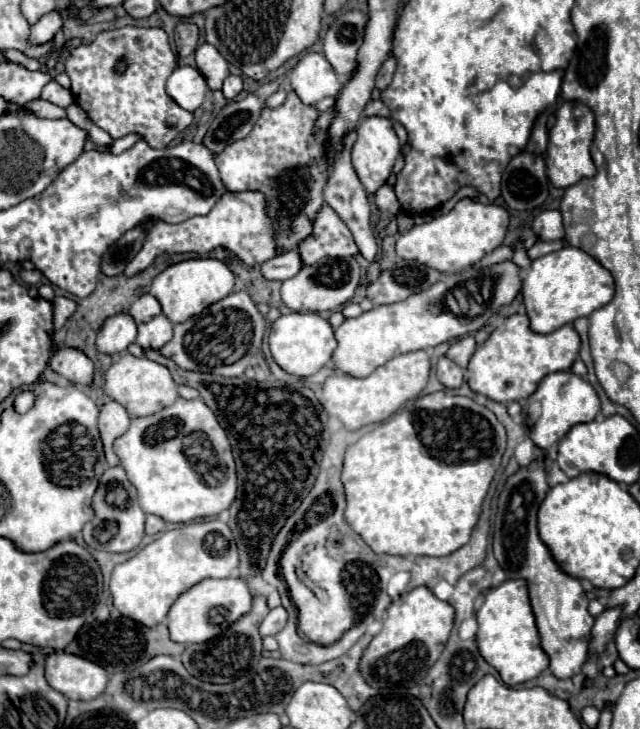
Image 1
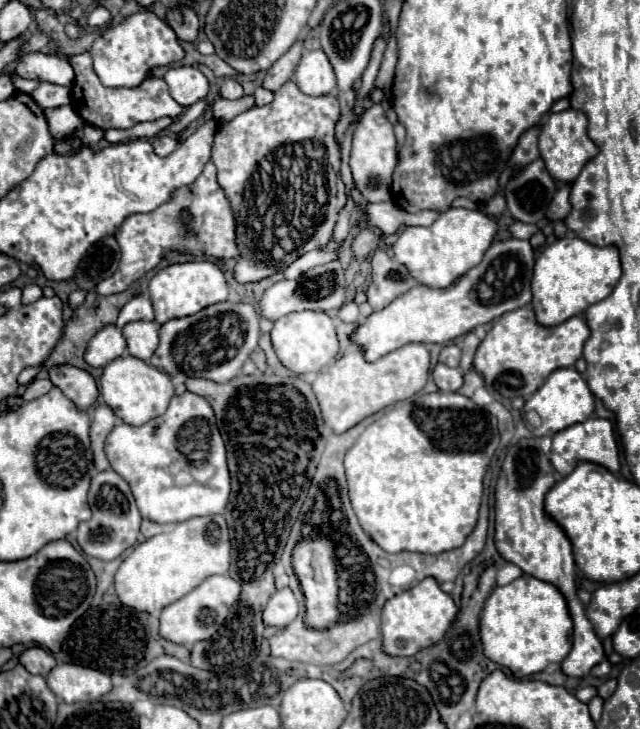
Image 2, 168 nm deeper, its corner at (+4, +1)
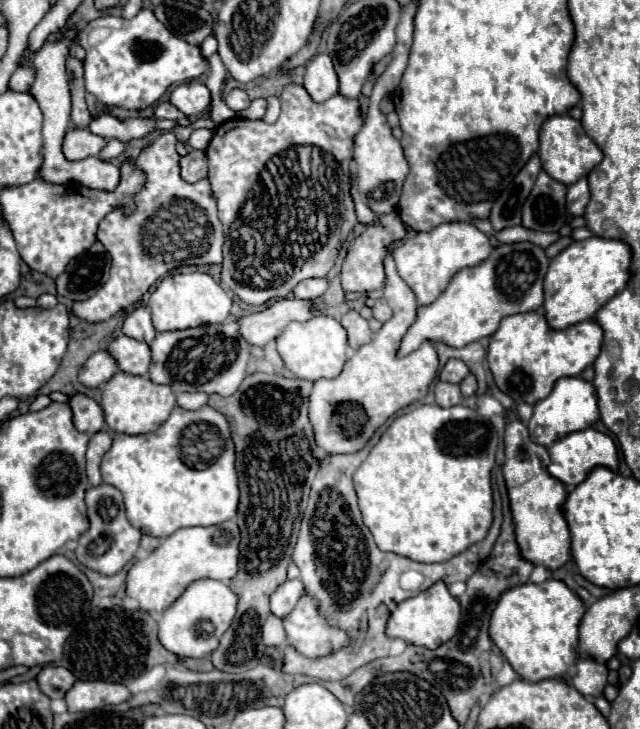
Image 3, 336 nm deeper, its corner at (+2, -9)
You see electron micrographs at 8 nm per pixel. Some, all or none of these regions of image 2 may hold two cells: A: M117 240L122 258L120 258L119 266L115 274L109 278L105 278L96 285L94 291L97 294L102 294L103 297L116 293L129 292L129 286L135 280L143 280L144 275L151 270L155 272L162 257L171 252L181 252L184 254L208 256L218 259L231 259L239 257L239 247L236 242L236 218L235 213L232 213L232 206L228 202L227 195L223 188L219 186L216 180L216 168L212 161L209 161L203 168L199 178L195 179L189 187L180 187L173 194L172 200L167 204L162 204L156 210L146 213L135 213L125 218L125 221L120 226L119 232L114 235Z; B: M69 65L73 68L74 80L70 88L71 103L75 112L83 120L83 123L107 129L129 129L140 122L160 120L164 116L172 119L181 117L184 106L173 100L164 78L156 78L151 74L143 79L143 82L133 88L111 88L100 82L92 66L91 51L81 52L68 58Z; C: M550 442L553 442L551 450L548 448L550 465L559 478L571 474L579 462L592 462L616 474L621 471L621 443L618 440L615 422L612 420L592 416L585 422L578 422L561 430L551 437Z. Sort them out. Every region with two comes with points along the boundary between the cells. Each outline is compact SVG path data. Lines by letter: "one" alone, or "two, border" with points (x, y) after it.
A: one
B: one
C: one

